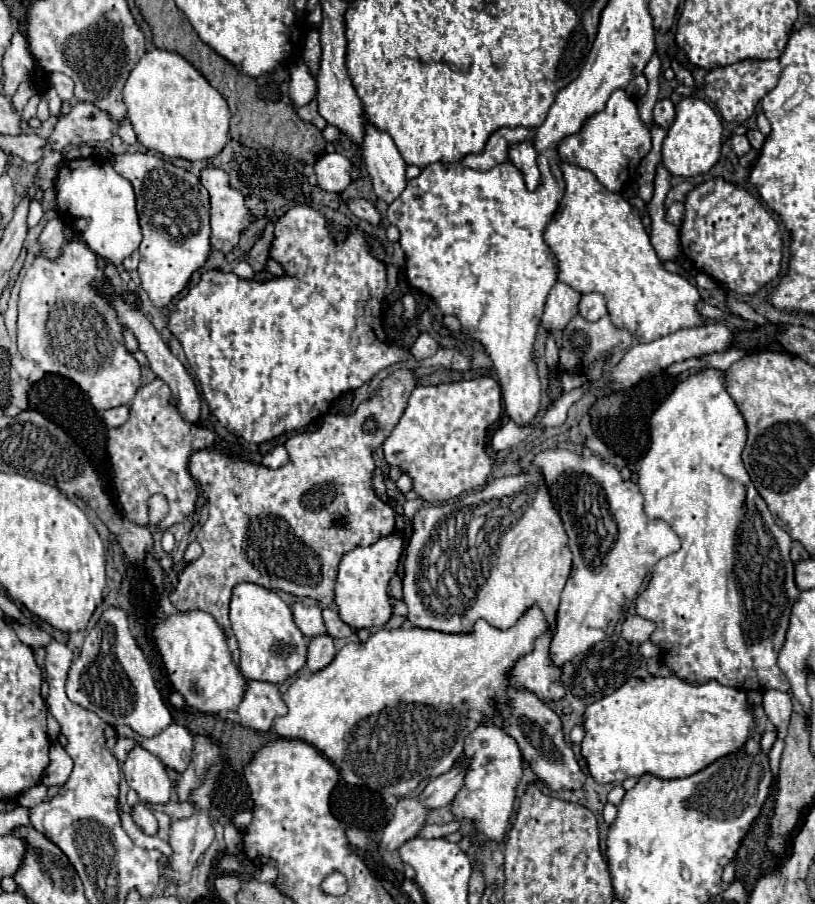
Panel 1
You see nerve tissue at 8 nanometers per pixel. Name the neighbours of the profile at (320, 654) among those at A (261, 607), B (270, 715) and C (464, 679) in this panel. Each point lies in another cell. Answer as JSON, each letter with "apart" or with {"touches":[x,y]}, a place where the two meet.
{"A":{"touches":[307,652]},"B":"apart","C":{"touches":[327,664]}}

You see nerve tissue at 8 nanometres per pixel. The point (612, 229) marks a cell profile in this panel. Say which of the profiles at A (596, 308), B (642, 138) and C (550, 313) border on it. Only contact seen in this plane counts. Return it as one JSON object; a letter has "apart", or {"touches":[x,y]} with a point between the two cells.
{"A":{"touches":[601,295]},"B":{"touches":[592,174]},"C":{"touches":[570,286]}}

